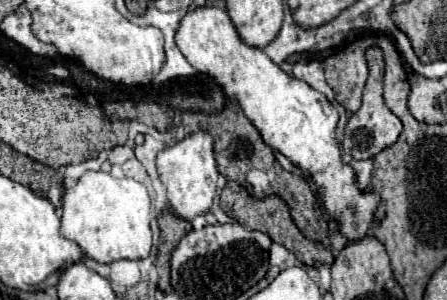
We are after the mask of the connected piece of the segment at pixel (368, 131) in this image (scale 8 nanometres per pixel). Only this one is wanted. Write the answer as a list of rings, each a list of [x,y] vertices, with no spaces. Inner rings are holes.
[[[371,46],[369,50],[365,50],[365,58],[369,62],[369,78],[363,90],[363,106],[349,116],[349,122],[345,126],[345,138],[341,142],[341,148],[355,160],[367,160],[373,158],[375,154],[379,154],[381,150],[389,148],[391,144],[395,144],[395,140],[401,134],[401,120],[387,108],[387,104],[383,102],[383,52],[379,46]]]

